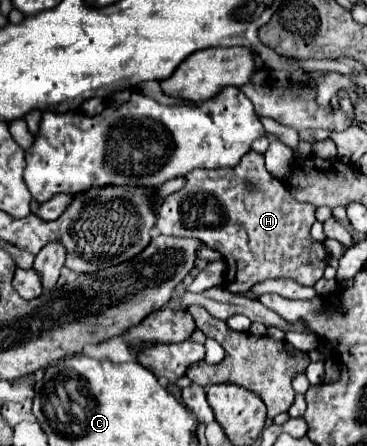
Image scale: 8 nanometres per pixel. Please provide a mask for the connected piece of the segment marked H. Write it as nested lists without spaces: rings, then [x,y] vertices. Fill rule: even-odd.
[[[248,151],[236,167],[194,169],[184,179],[186,185],[162,203],[156,227],[164,235],[194,237],[224,257],[232,255],[232,261],[226,261],[228,271],[242,273],[228,273],[228,291],[248,293],[252,285],[276,277],[288,277],[300,285],[314,285],[322,277],[328,249],[310,237],[316,207],[292,199],[282,181],[266,171],[264,155]],[[246,183],[254,183],[256,191],[248,191]]]

